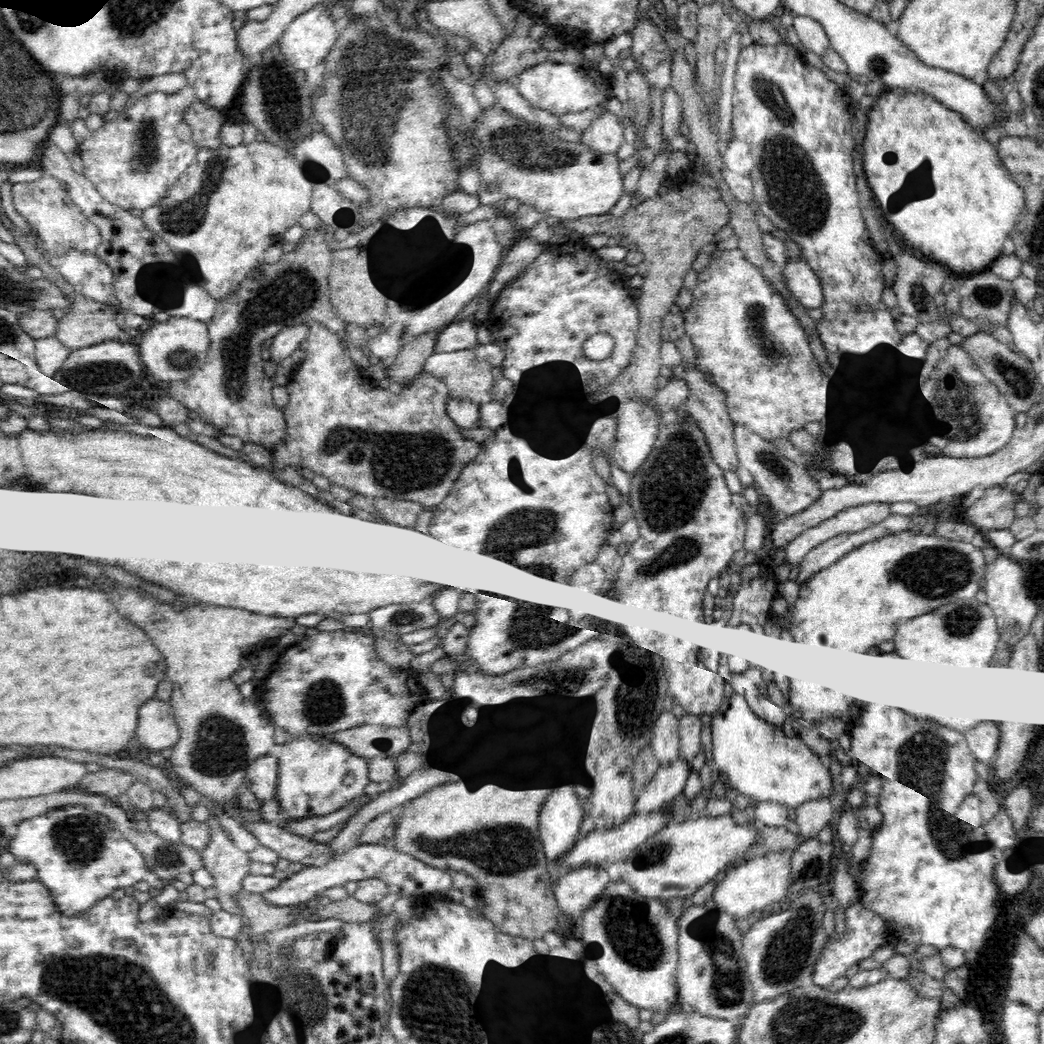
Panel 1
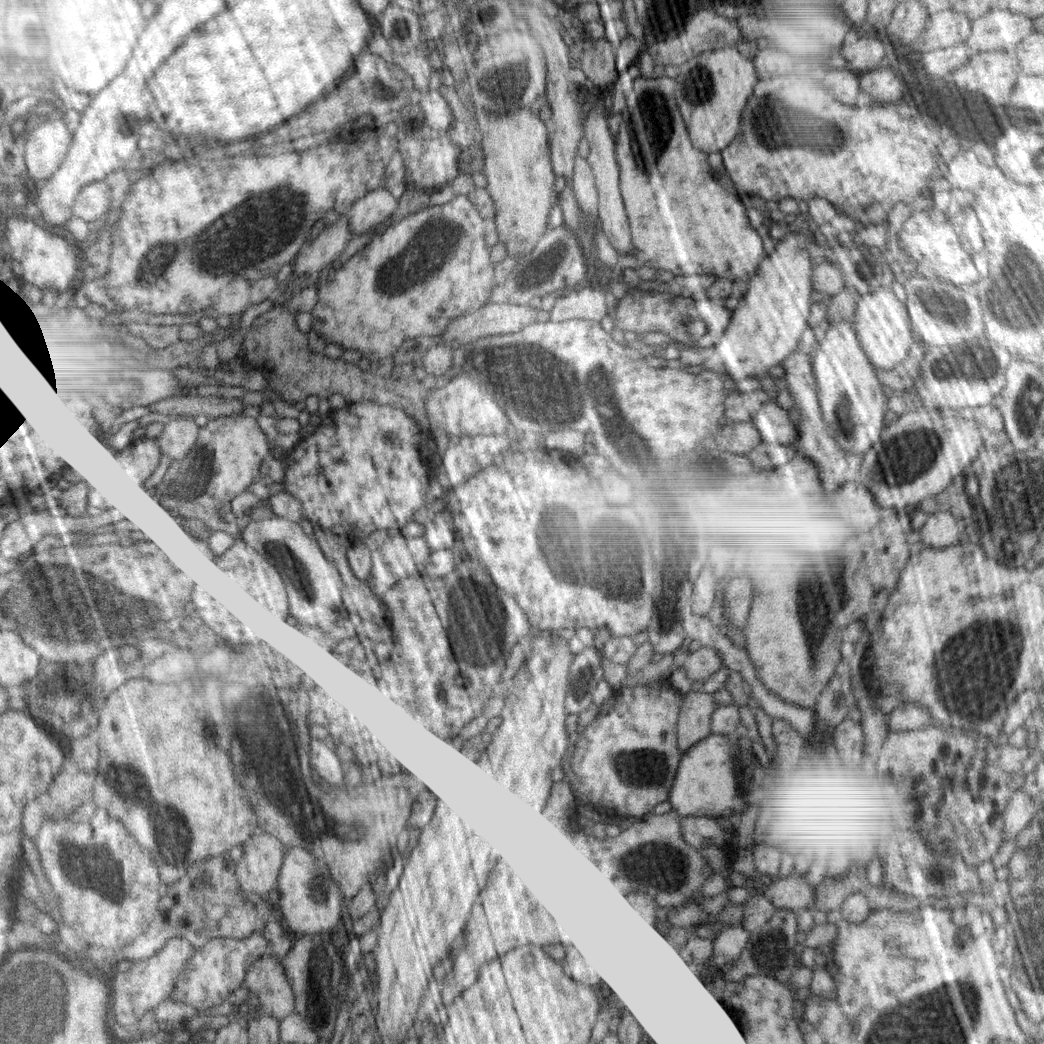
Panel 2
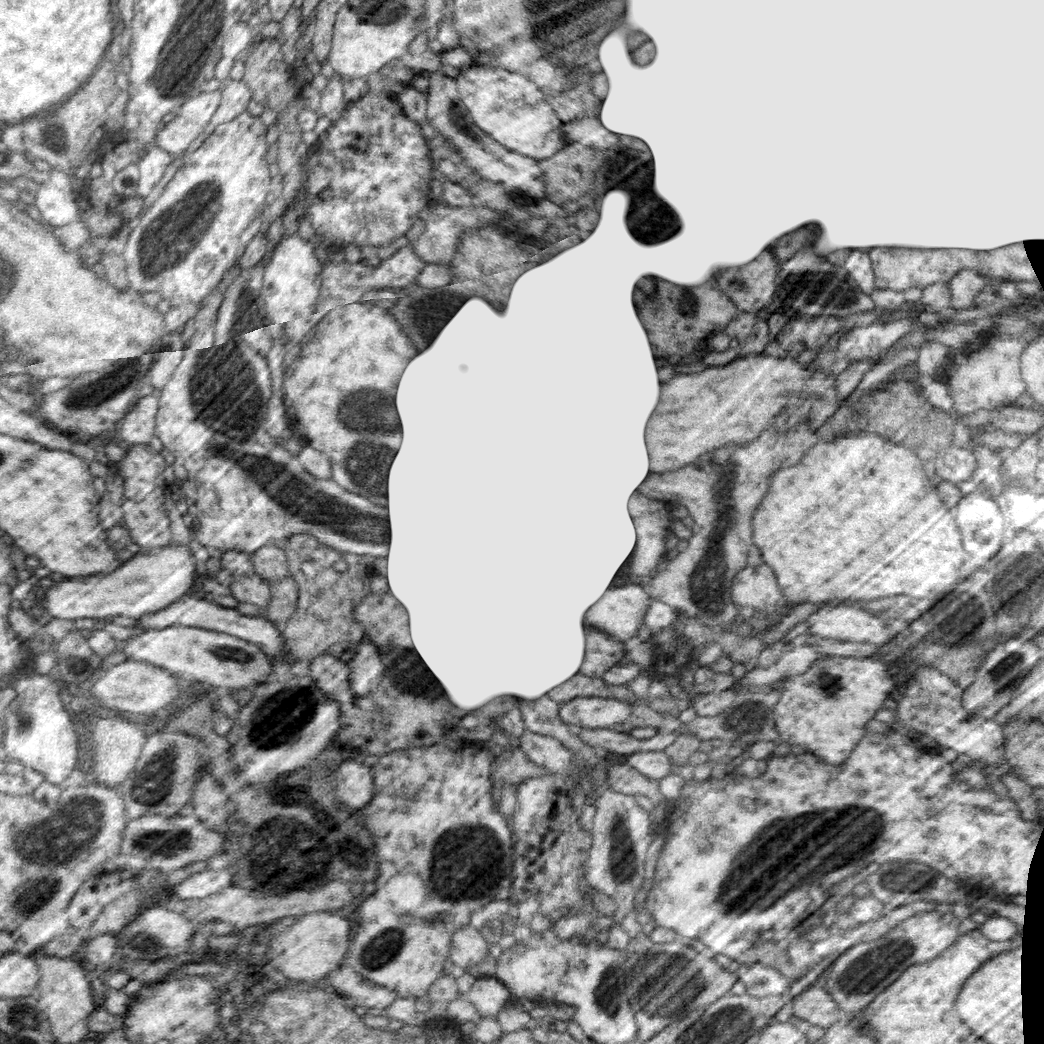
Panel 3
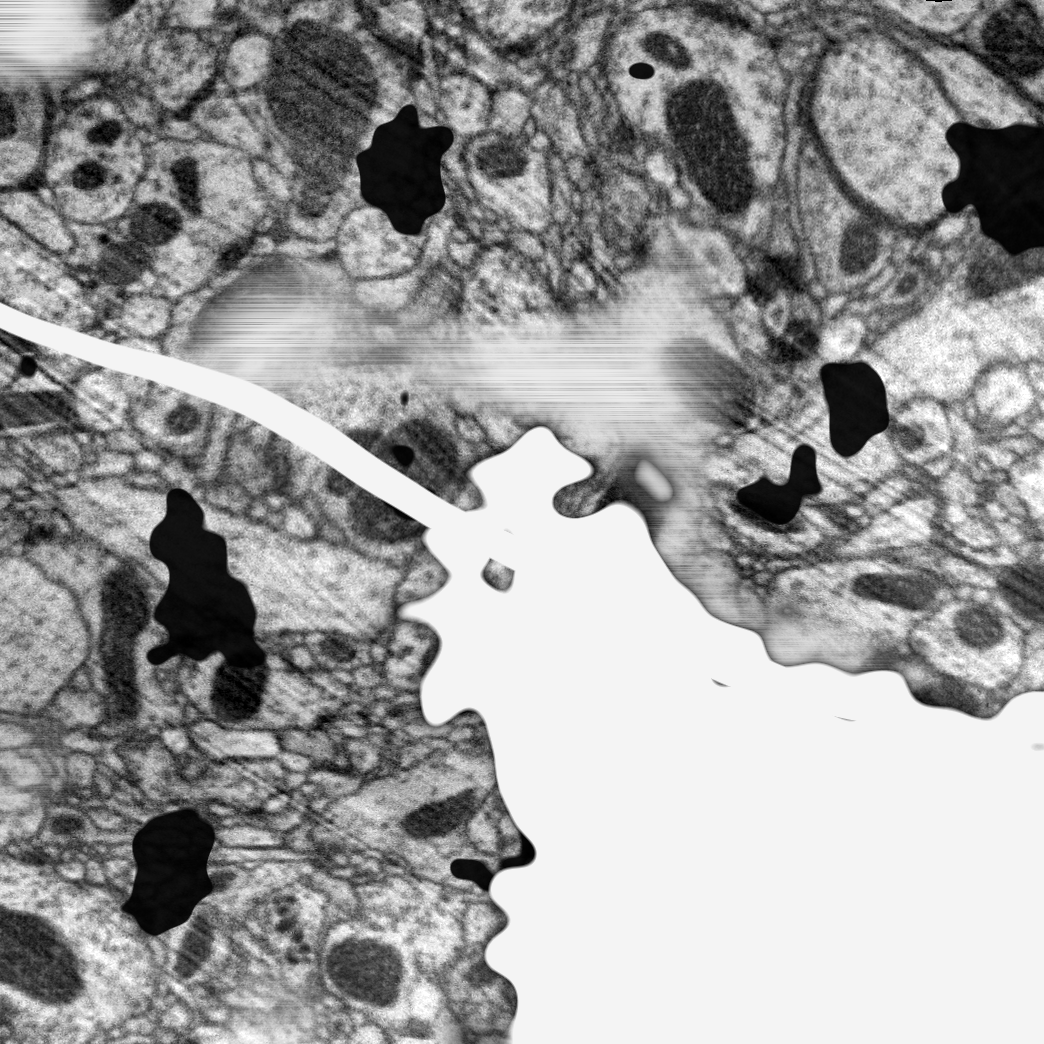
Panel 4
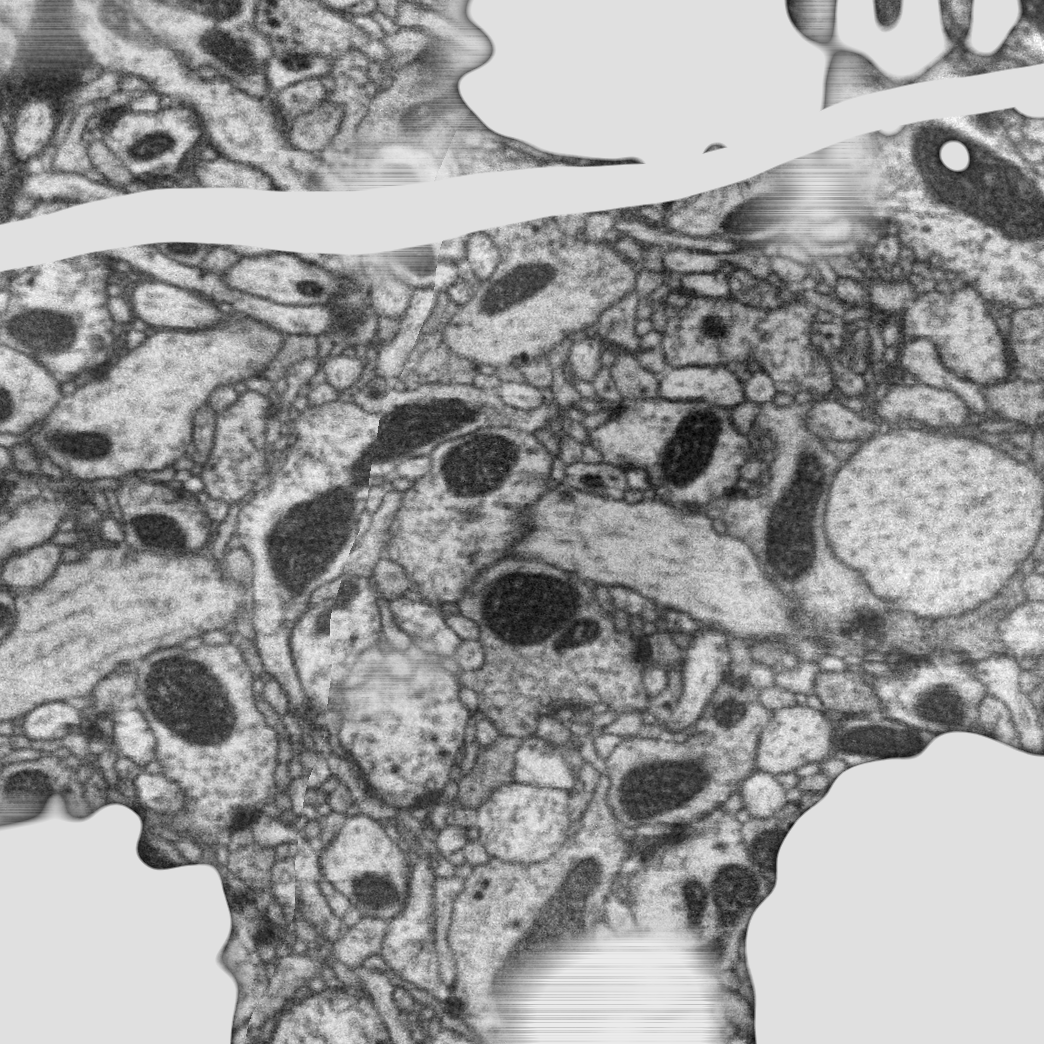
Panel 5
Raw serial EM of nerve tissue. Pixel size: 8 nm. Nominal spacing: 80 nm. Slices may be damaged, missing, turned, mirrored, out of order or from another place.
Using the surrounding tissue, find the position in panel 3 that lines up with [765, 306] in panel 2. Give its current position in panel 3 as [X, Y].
[133, 582]

